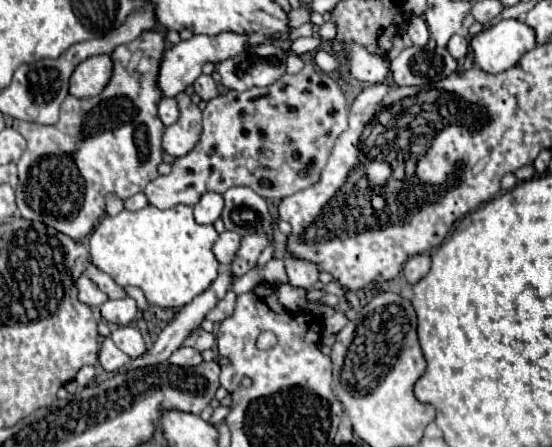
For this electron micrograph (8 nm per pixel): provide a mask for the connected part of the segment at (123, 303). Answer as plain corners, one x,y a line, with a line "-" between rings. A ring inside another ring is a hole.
133,298
125,300
107,300
101,304
101,316
117,326
129,326
135,322
137,316
137,304

